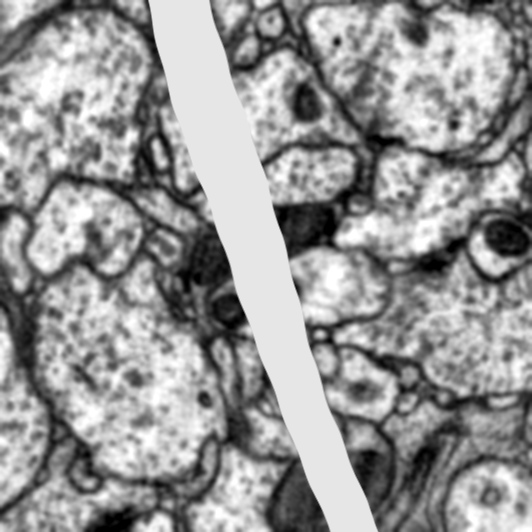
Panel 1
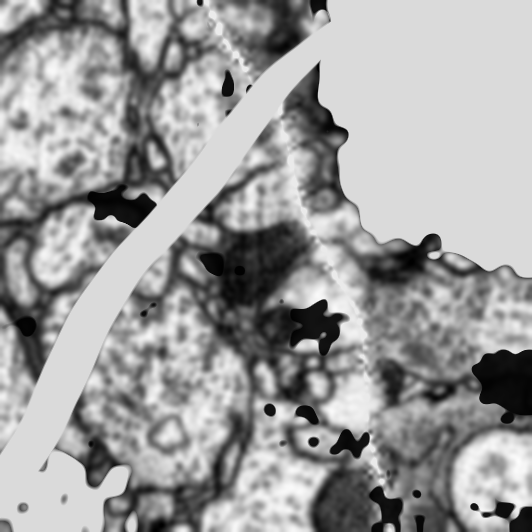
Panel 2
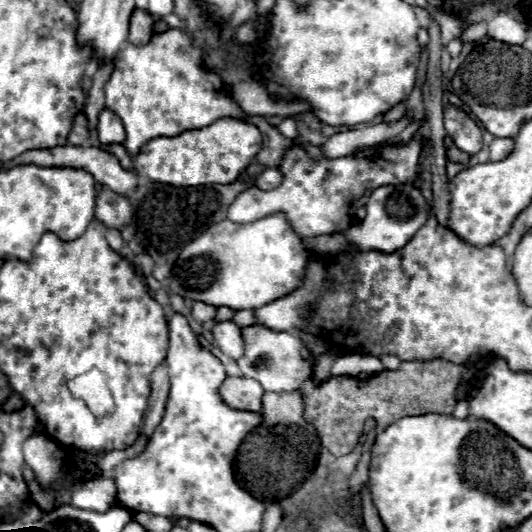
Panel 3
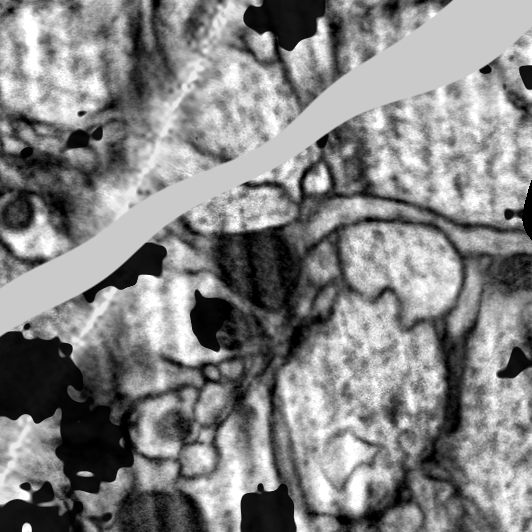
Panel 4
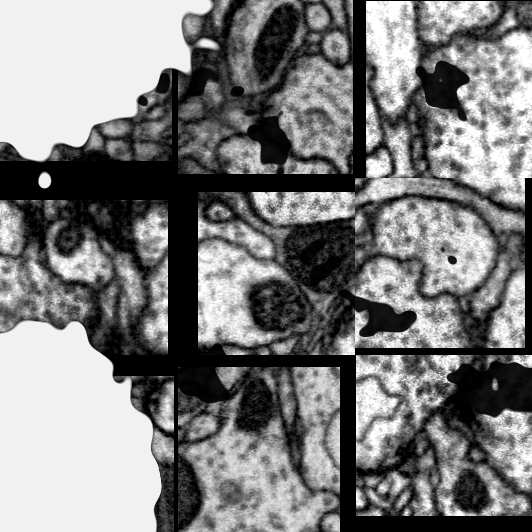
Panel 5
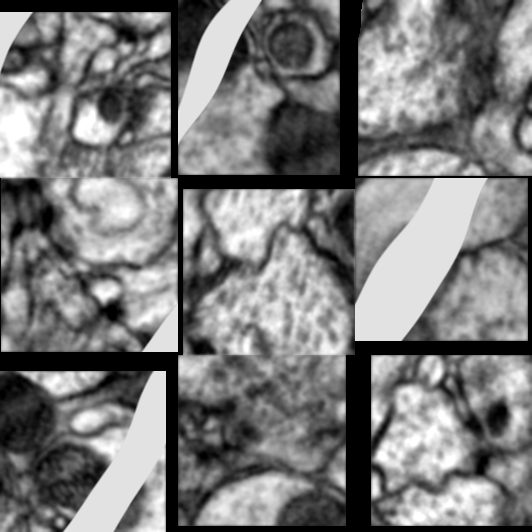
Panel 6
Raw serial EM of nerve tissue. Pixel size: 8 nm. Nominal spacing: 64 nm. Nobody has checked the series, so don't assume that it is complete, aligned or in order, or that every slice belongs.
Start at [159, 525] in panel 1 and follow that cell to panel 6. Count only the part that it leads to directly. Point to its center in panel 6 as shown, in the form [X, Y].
[106, 289]

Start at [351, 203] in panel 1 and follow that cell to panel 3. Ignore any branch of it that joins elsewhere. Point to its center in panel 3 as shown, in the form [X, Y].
[271, 179]

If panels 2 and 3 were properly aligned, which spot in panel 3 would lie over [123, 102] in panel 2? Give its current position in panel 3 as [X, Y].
[78, 67]

